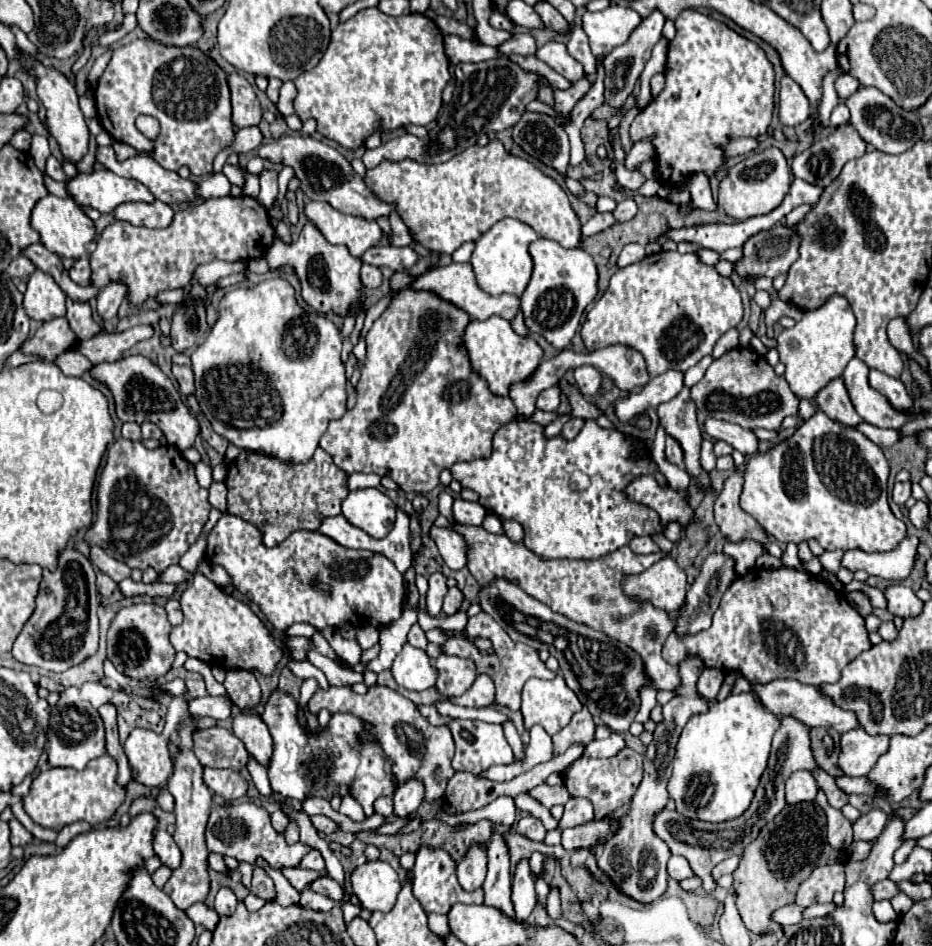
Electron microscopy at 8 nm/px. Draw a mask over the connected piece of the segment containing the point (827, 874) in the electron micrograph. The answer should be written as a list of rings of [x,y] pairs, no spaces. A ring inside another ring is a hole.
[[[833,863],[815,867],[813,873],[799,885],[795,903],[799,907],[809,907],[815,903],[831,903],[837,891],[843,891],[845,885],[845,865]]]

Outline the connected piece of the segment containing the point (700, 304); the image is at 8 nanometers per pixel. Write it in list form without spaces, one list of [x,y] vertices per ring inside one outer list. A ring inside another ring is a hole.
[[[661,251],[647,255],[639,263],[619,269],[611,277],[607,291],[595,301],[595,305],[587,313],[587,319],[581,327],[581,337],[587,351],[597,351],[601,347],[615,343],[625,343],[641,351],[649,375],[657,377],[667,369],[687,371],[689,367],[699,363],[705,355],[711,355],[717,339],[725,331],[737,327],[741,319],[743,319],[741,295],[727,277],[721,277],[713,267],[703,265],[695,253],[679,255],[677,251]]]

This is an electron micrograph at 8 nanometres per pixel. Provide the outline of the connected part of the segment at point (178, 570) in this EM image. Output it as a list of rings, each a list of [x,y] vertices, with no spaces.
[[[173,565],[173,567],[165,569],[159,575],[159,581],[163,581],[163,583],[181,583],[181,581],[191,581],[193,577],[195,577],[195,573],[185,571],[181,565]]]

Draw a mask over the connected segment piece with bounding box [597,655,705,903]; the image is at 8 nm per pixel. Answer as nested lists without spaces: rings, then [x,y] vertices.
[[[689,655],[677,667],[679,667],[681,683],[675,689],[675,697],[667,705],[663,705],[663,721],[657,723],[657,727],[653,731],[653,743],[647,745],[643,781],[637,787],[637,793],[631,801],[631,809],[625,813],[625,817],[621,821],[621,831],[605,843],[603,853],[597,859],[599,869],[611,879],[611,883],[623,895],[627,895],[629,899],[639,901],[639,903],[651,903],[667,891],[667,879],[669,877],[667,877],[665,865],[667,865],[671,853],[669,853],[669,847],[653,835],[651,821],[653,821],[653,815],[657,811],[661,811],[665,807],[667,799],[669,799],[665,787],[667,787],[667,781],[669,781],[669,775],[671,775],[671,761],[673,761],[673,755],[675,755],[675,743],[681,735],[681,729],[693,713],[705,711],[705,703],[703,703],[703,699],[697,691],[697,677],[703,669],[701,657]]]

